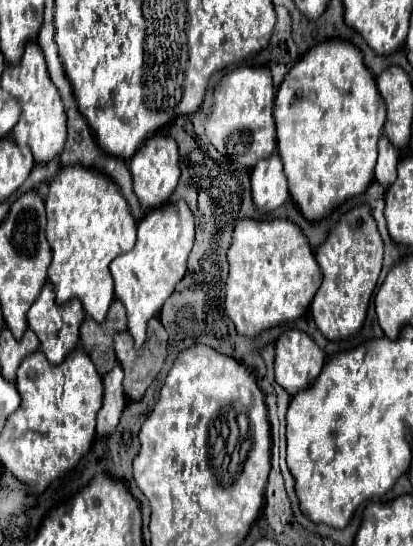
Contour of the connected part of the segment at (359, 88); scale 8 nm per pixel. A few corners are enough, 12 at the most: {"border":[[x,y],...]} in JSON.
{"border":[[353,43],[315,45],[275,97],[309,221],[373,181],[385,101]]}

